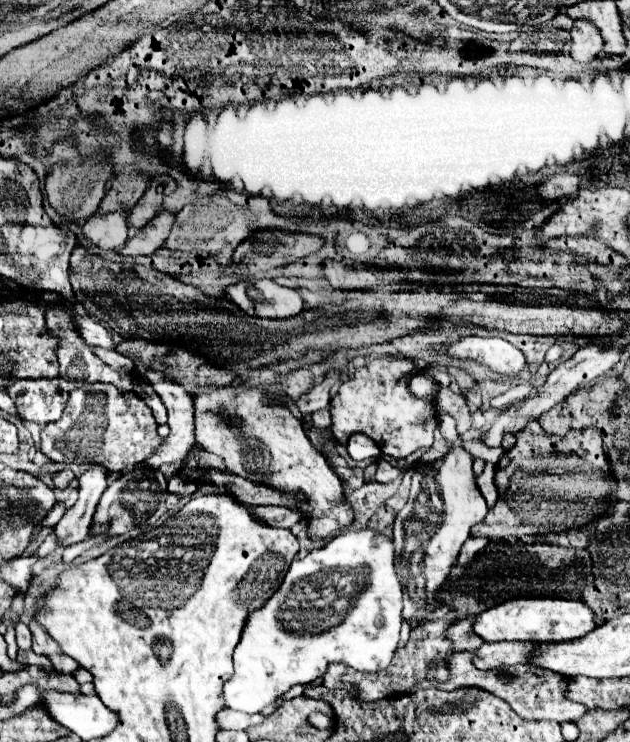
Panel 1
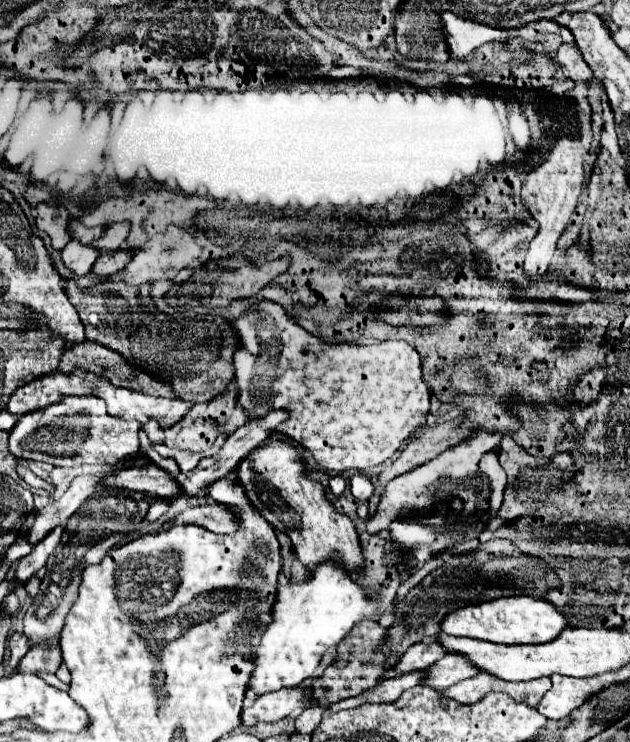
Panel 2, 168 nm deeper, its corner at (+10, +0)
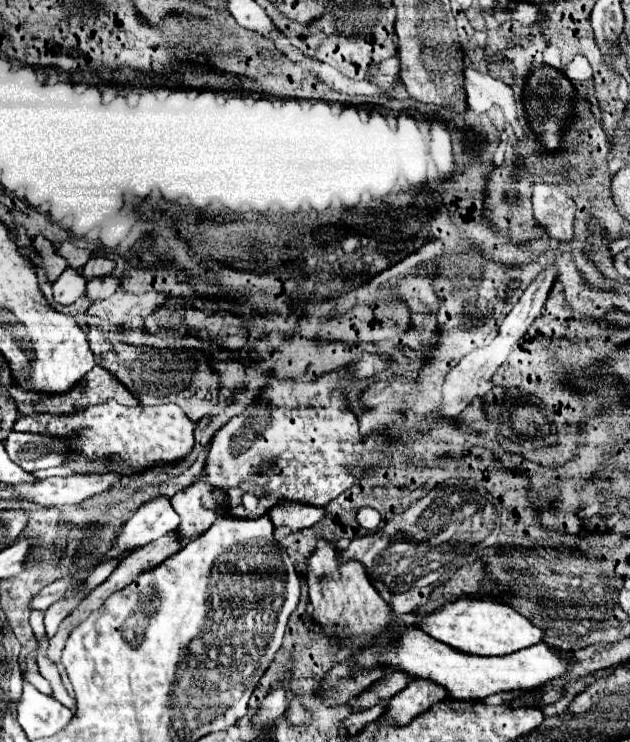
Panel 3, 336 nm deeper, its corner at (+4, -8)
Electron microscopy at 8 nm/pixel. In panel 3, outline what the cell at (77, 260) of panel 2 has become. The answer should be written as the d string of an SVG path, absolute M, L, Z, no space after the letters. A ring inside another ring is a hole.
M68 266L62 272L62 276L54 282L54 300L64 306L72 304L86 294L86 284L88 278L82 272L76 272L74 268Z

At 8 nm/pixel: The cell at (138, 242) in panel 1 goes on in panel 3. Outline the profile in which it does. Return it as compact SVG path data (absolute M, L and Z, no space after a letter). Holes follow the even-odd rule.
M102 276L102 278L92 278L86 288L86 296L90 300L104 300L112 296L120 288L120 278L116 276Z

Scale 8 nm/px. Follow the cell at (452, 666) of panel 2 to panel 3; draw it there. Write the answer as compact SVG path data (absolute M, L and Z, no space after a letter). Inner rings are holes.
M412 680L402 692L388 700L388 712L384 716L386 722L408 724L414 716L428 710L432 704L446 700L446 690L438 688L432 682Z

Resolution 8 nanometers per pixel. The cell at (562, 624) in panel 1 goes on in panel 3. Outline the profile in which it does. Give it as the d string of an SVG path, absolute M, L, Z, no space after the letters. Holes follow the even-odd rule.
M458 600L448 606L434 610L428 616L418 618L418 628L422 628L432 638L458 648L466 654L480 656L504 656L524 648L530 648L544 640L544 630L534 626L526 616L518 614L504 602L496 600Z

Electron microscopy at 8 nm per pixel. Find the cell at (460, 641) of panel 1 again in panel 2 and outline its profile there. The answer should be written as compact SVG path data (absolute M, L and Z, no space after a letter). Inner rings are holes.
M428 640L428 642L420 642L416 646L410 646L406 650L406 654L402 654L394 664L392 668L398 672L398 674L406 674L406 672L416 672L416 670L426 670L428 666L432 666L432 662L440 660L444 654L444 648L434 640Z

